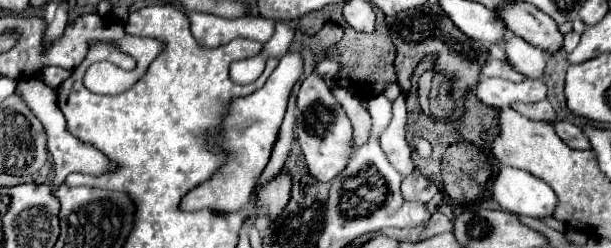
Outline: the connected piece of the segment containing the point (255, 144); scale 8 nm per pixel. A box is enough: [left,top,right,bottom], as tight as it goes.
[181,49,303,213]

